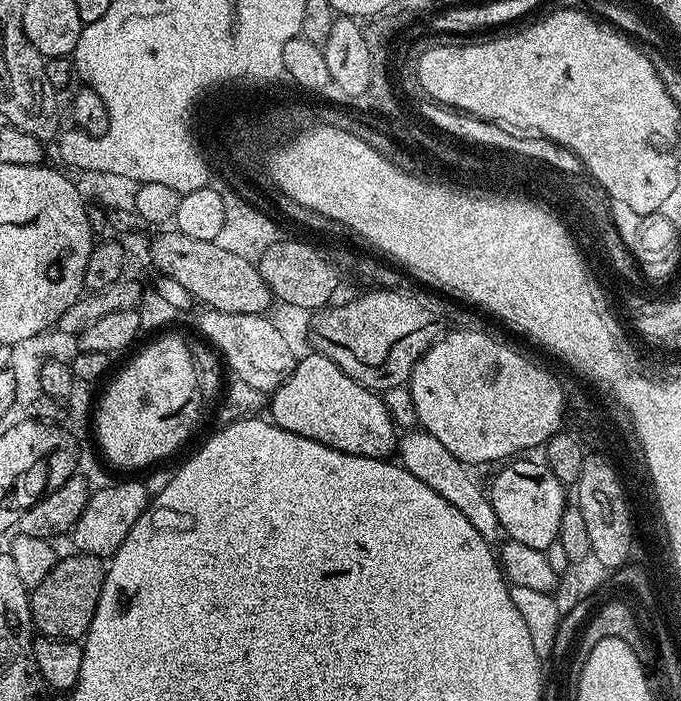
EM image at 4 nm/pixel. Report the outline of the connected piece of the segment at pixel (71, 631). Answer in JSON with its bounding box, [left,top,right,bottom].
[31,554,106,641]

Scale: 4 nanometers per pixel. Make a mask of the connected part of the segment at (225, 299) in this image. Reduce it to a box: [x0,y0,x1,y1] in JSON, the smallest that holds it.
[148,230,274,314]

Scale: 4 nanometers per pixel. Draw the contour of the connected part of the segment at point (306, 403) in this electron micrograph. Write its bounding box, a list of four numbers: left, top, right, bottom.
[271,354,398,460]

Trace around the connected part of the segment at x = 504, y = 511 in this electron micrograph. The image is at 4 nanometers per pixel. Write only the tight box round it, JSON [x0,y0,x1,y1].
[490,458,566,550]

